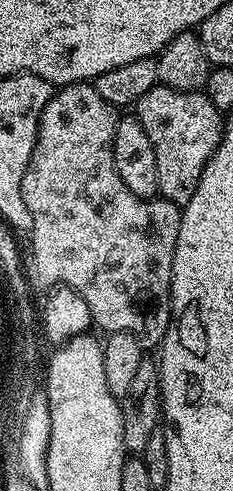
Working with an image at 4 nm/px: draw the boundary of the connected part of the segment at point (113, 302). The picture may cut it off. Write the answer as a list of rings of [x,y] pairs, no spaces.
[[[76,81],[73,85],[65,85],[56,88],[52,92],[49,103],[39,116],[39,134],[33,147],[33,155],[27,164],[27,170],[21,183],[21,195],[25,203],[33,203],[33,209],[41,221],[49,221],[49,227],[53,231],[53,279],[61,279],[61,287],[72,289],[85,299],[89,306],[89,313],[97,330],[103,329],[108,333],[133,333],[140,341],[148,346],[158,346],[162,342],[167,328],[171,322],[171,280],[173,279],[173,255],[177,247],[177,231],[181,227],[181,209],[171,201],[162,199],[148,199],[133,195],[125,183],[121,183],[121,175],[117,175],[117,167],[113,163],[113,135],[115,134],[115,122],[117,120],[116,106],[105,103],[101,95],[97,95],[94,84],[86,81]]]

